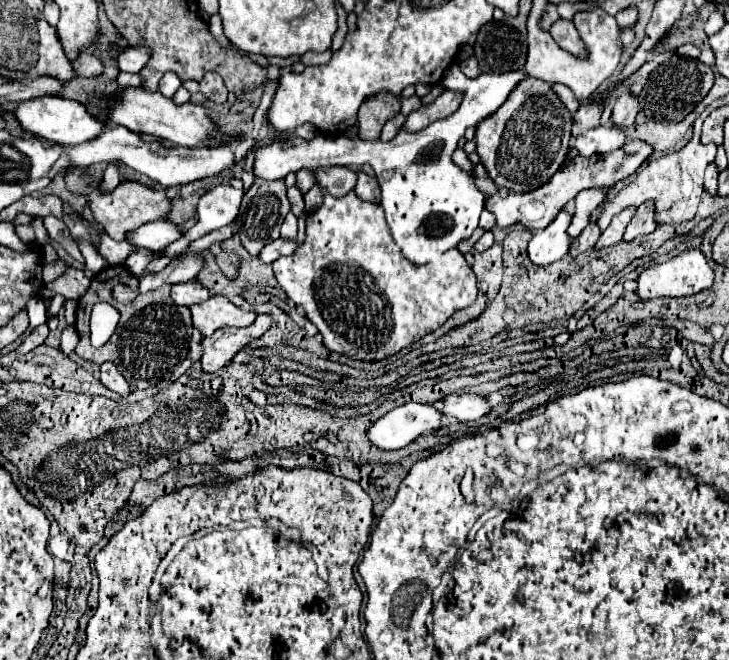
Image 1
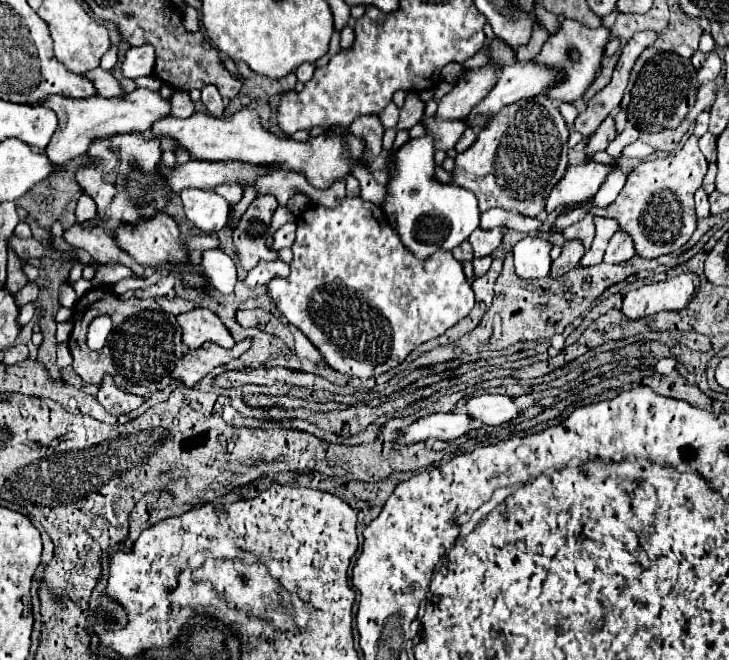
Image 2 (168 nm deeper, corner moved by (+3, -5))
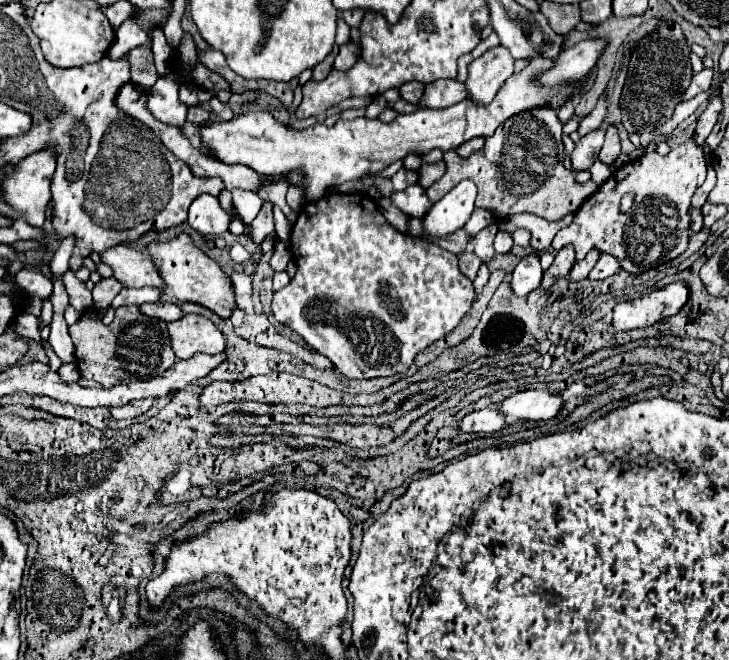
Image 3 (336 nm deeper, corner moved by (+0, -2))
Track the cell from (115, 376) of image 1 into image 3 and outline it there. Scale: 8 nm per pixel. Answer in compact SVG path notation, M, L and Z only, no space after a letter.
M147 398L147 400L137 400L137 402L129 402L125 406L119 406L119 408L111 408L111 416L115 420L125 420L125 418L137 418L141 414L145 414L149 408L151 408L153 400Z

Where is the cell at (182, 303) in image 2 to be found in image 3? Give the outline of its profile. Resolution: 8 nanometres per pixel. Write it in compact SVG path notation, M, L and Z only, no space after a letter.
M165 302L143 304L143 306L139 306L139 312L143 312L149 318L159 318L159 320L165 320L165 322L171 322L171 320L177 320L177 318L183 316L183 312L181 312L179 306L165 304Z

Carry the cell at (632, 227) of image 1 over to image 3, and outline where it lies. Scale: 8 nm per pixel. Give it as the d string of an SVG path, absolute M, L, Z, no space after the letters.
M601 254L595 268L589 272L589 280L605 280L609 276L613 276L615 272L619 270L619 262L613 258L613 256L607 256L607 254Z

